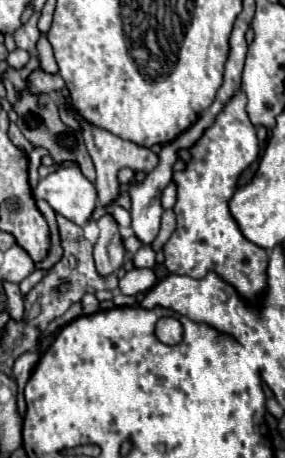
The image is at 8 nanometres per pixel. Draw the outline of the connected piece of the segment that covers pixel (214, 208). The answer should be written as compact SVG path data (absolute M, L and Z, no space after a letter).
M239 91L191 149L193 159L187 169L173 175L173 181L177 183L177 229L163 251L165 267L171 273L201 279L213 271L227 281L247 305L257 305L267 291L265 271L269 253L241 233L235 217L229 211L229 199L237 191L239 175L259 157L261 151L255 127L247 117L245 103L247 99L243 91Z

